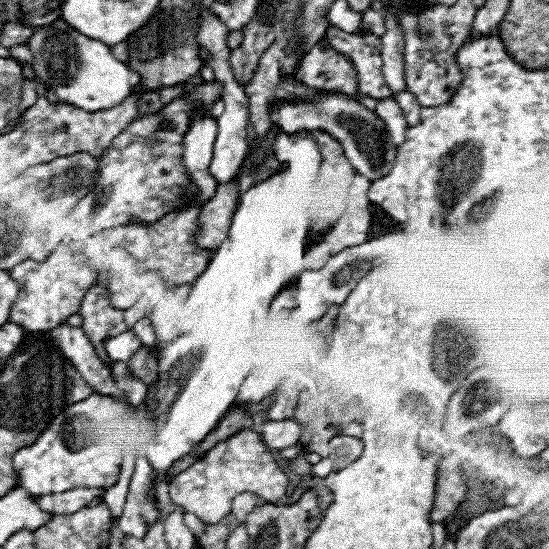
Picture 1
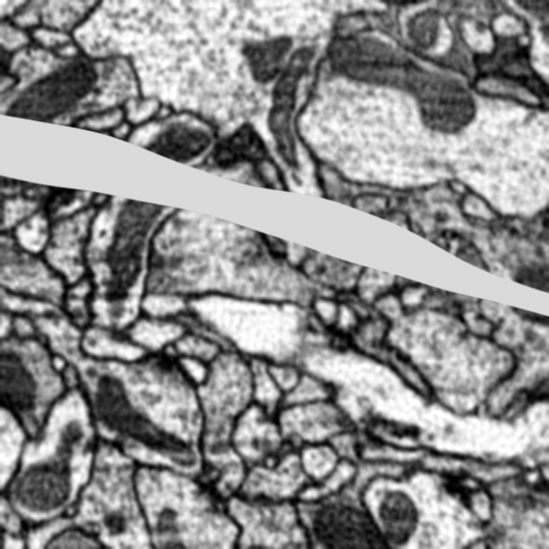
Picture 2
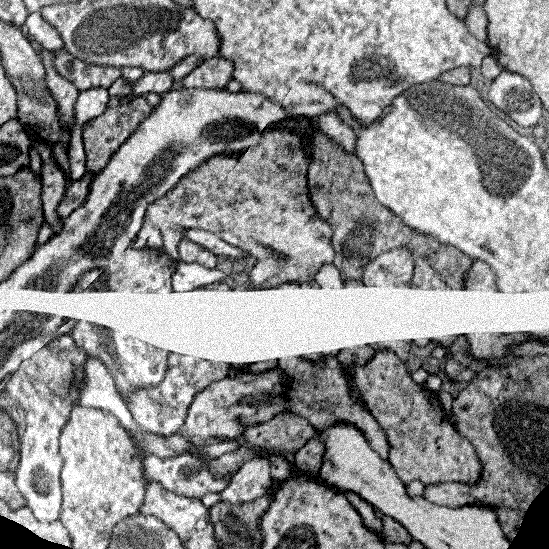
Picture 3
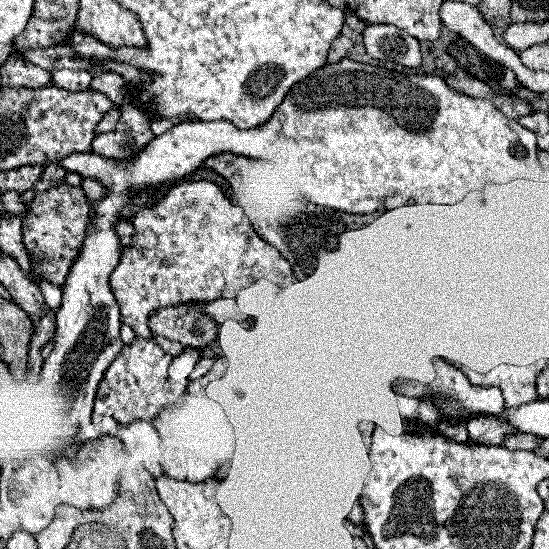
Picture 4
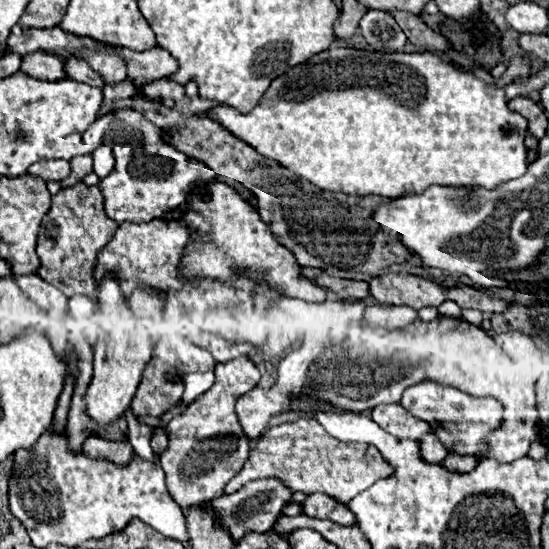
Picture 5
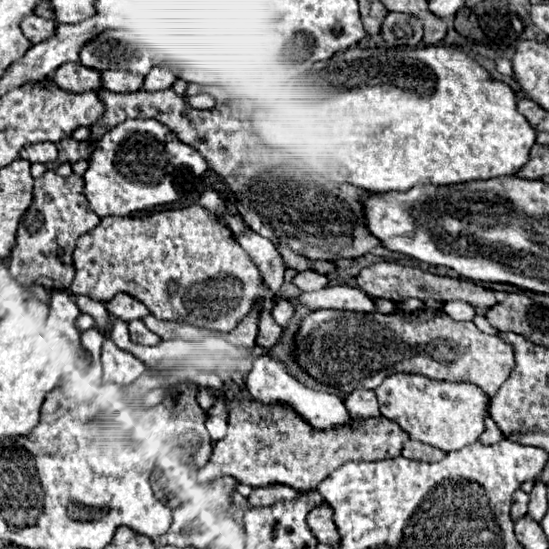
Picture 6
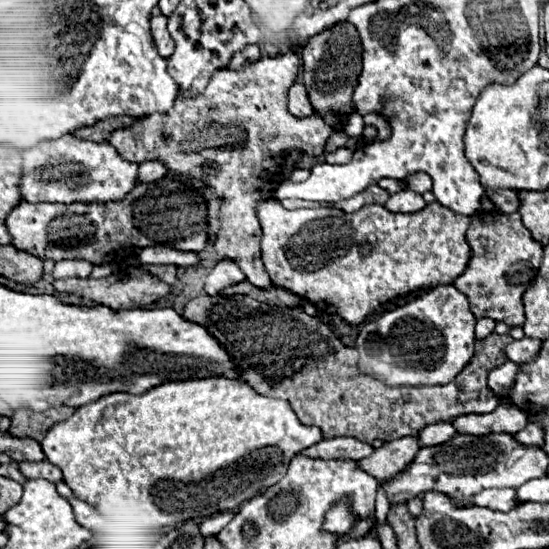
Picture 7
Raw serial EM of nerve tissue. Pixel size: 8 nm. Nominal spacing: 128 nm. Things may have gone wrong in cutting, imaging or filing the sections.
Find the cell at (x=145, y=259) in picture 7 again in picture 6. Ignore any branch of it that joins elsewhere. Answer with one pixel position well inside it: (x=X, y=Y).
(x=336, y=297)

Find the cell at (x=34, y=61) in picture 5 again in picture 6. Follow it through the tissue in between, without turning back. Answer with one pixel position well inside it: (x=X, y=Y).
(x=72, y=77)

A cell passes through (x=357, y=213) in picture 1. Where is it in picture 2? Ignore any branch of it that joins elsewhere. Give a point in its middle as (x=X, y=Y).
(x=268, y=168)

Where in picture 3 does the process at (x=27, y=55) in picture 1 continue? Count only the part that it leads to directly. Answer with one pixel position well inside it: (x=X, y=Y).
(x=41, y=396)

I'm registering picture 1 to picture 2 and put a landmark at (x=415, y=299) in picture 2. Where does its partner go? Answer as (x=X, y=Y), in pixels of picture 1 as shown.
(x=279, y=440)

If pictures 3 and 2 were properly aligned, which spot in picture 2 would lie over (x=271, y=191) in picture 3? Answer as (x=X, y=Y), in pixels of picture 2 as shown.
(x=229, y=251)

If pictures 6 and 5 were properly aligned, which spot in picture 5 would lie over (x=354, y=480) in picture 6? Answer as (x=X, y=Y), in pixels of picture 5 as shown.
(x=383, y=492)

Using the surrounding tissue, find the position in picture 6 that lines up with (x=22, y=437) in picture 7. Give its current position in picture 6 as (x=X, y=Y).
(x=547, y=157)

